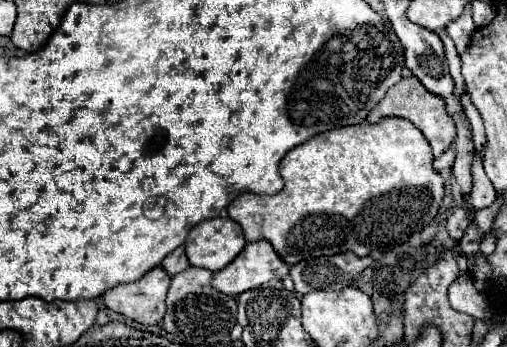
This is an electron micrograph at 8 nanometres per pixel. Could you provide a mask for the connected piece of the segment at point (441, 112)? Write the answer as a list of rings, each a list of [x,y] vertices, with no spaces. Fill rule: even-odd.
[[[415,76],[403,78],[397,86],[393,86],[391,92],[387,92],[387,96],[371,110],[371,114],[367,116],[367,120],[375,124],[375,122],[379,122],[385,116],[399,116],[399,118],[411,120],[423,132],[423,136],[429,140],[435,158],[441,156],[455,142],[455,136],[457,136],[457,128],[455,128],[453,118],[447,112],[445,100],[441,96],[431,94]]]

